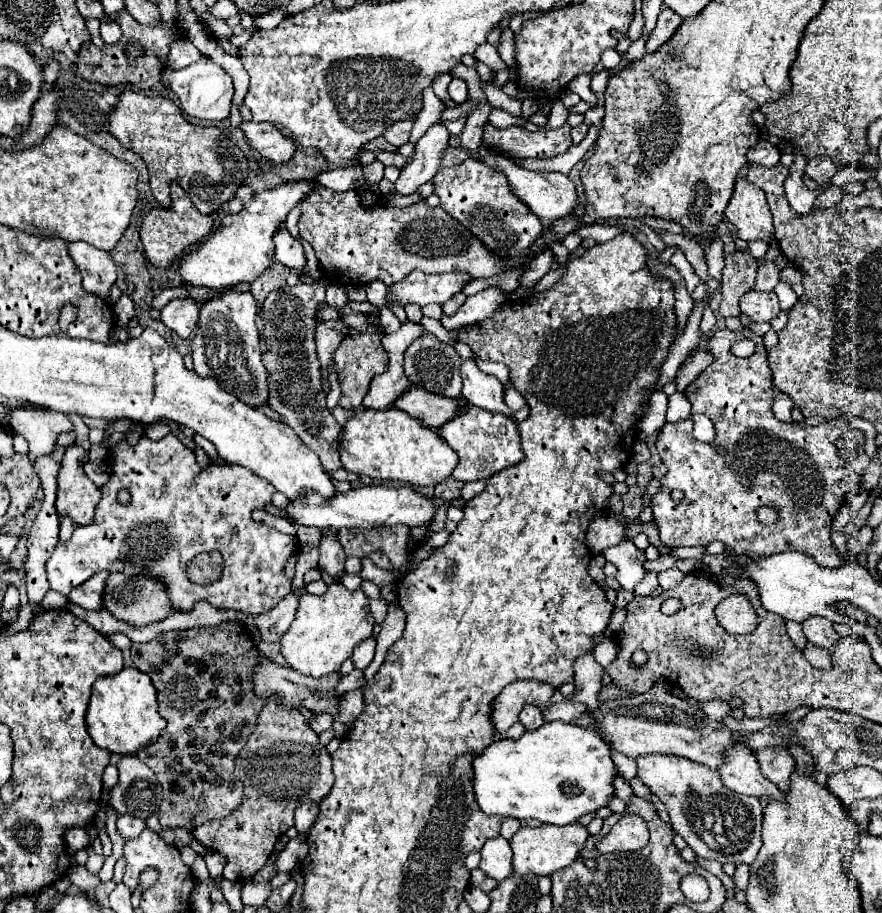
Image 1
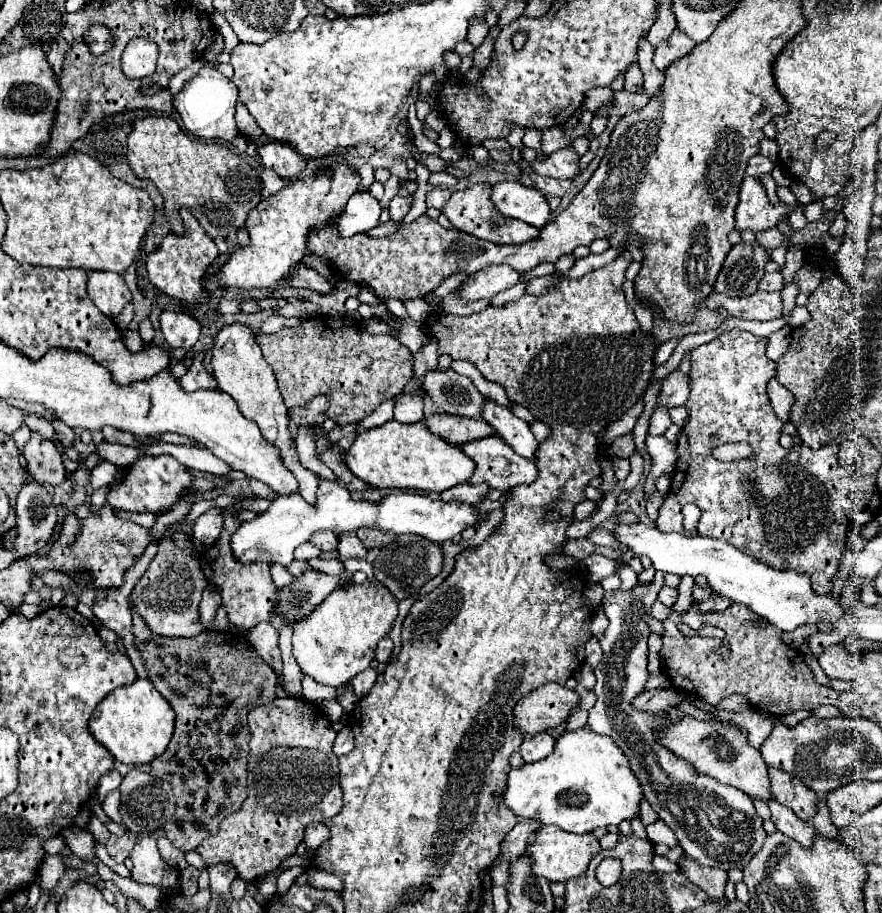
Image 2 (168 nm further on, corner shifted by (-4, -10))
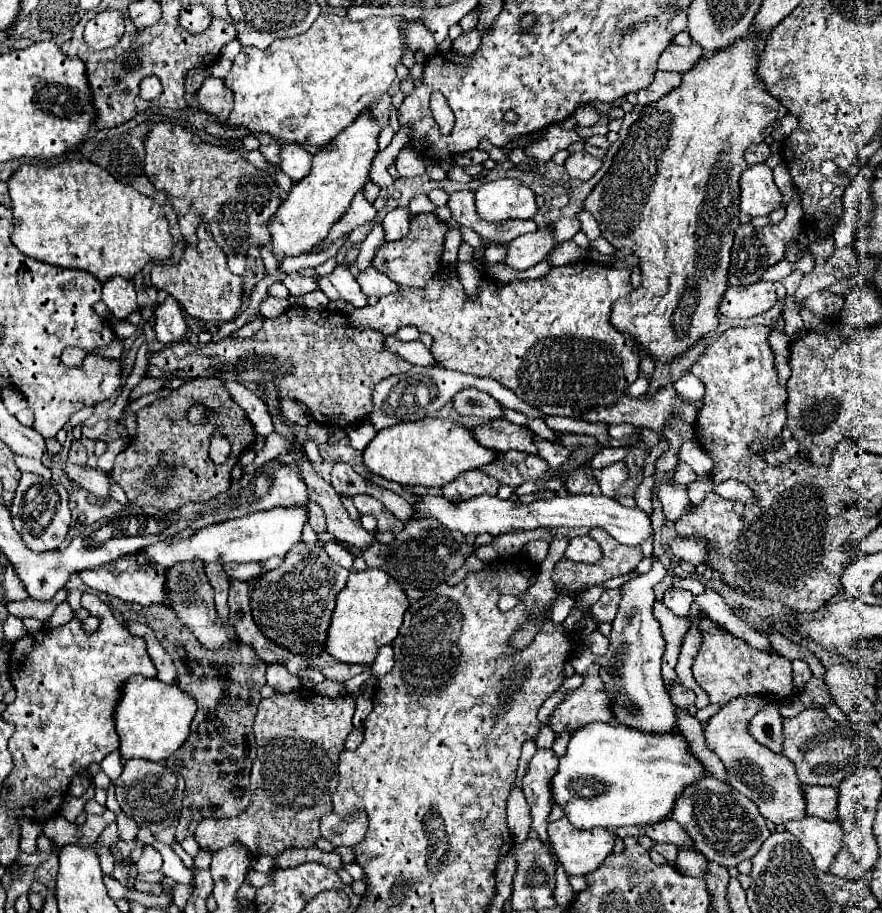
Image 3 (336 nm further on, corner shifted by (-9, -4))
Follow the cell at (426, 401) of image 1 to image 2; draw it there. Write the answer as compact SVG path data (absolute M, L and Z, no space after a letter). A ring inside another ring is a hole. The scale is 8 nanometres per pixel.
M434 414L428 420L424 420L426 426L430 428L432 434L438 434L440 438L448 440L450 444L466 444L466 442L474 442L480 438L488 438L488 436L496 436L496 430L492 426L488 426L488 422L484 422L482 418L456 418L456 416L448 416L448 414Z

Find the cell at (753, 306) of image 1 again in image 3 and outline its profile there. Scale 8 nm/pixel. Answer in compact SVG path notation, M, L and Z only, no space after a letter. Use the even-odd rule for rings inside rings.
M761 280L751 286L729 286L721 298L719 312L729 318L751 318L773 308L775 302L775 286Z

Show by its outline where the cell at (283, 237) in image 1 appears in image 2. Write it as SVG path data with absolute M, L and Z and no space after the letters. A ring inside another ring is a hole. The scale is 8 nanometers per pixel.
M296 264L294 270L290 272L290 284L294 288L308 288L308 290L314 290L318 294L330 294L332 292L330 282L324 276L320 276L316 270L302 266L302 264Z

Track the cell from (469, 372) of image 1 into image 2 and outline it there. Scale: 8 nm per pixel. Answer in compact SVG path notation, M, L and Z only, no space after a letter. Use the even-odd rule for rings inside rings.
M486 400L482 420L486 420L490 426L494 426L494 430L500 434L500 438L504 438L504 442L508 442L508 446L512 446L516 454L520 454L528 460L536 458L538 440L534 438L530 426L524 420L520 420L518 416L514 416L508 408L498 406L494 400Z

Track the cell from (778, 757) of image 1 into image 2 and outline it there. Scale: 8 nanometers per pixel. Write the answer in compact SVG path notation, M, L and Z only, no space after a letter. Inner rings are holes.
M770 768L770 784L774 798L794 810L802 820L812 820L818 812L818 794L808 790L798 778L792 778L790 774L784 774L780 770Z

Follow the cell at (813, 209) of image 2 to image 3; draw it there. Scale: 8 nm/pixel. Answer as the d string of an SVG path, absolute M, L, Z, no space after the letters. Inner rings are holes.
M765 164L749 166L741 174L741 212L749 216L769 216L781 206L781 192Z

